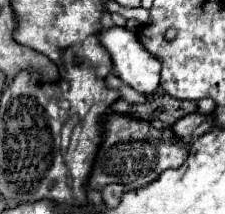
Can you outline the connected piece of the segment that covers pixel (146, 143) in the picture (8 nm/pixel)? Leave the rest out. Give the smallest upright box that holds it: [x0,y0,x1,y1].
[89,113,189,189]

